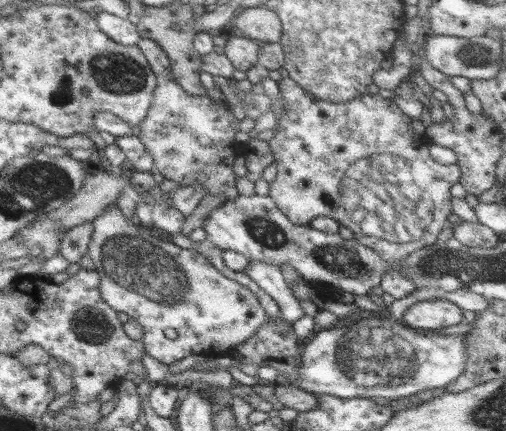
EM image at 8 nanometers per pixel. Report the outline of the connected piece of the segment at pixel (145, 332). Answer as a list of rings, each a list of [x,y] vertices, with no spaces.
[[[108,205],[103,213],[100,213],[92,222],[93,227],[92,236],[90,237],[90,242],[87,246],[88,257],[92,260],[94,264],[94,272],[99,276],[99,291],[102,301],[109,305],[115,312],[121,311],[126,313],[129,319],[134,319],[136,323],[142,326],[142,338],[141,343],[143,344],[143,349],[148,356],[152,359],[156,359],[164,365],[170,365],[178,359],[184,359],[190,355],[209,357],[219,357],[227,355],[230,349],[234,349],[236,346],[240,346],[246,339],[249,339],[260,327],[262,323],[266,323],[266,319],[269,317],[262,309],[262,306],[257,301],[257,297],[246,289],[244,284],[238,284],[236,281],[227,279],[224,275],[221,275],[202,255],[199,255],[196,251],[191,251],[188,249],[180,249],[168,241],[160,241],[159,238],[150,233],[144,232],[135,223],[135,221],[126,221],[124,219],[121,211],[118,210],[116,205]]]

